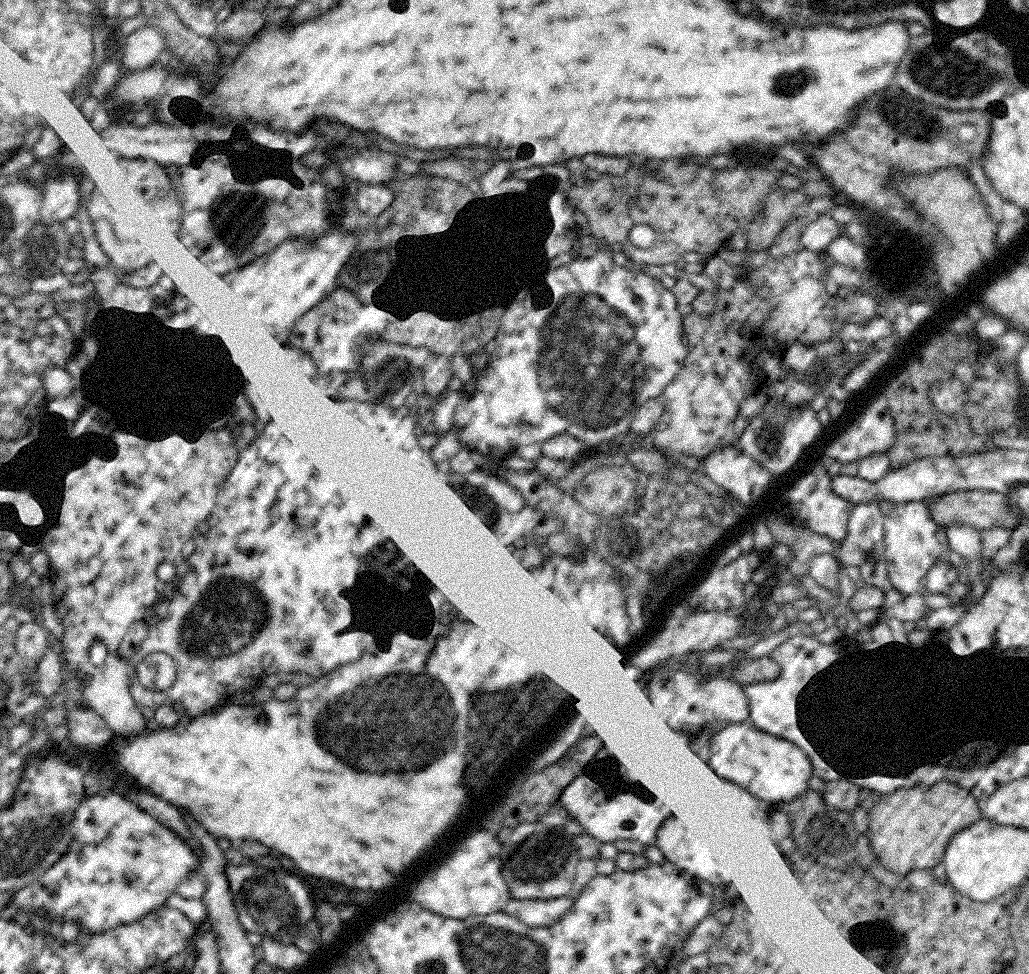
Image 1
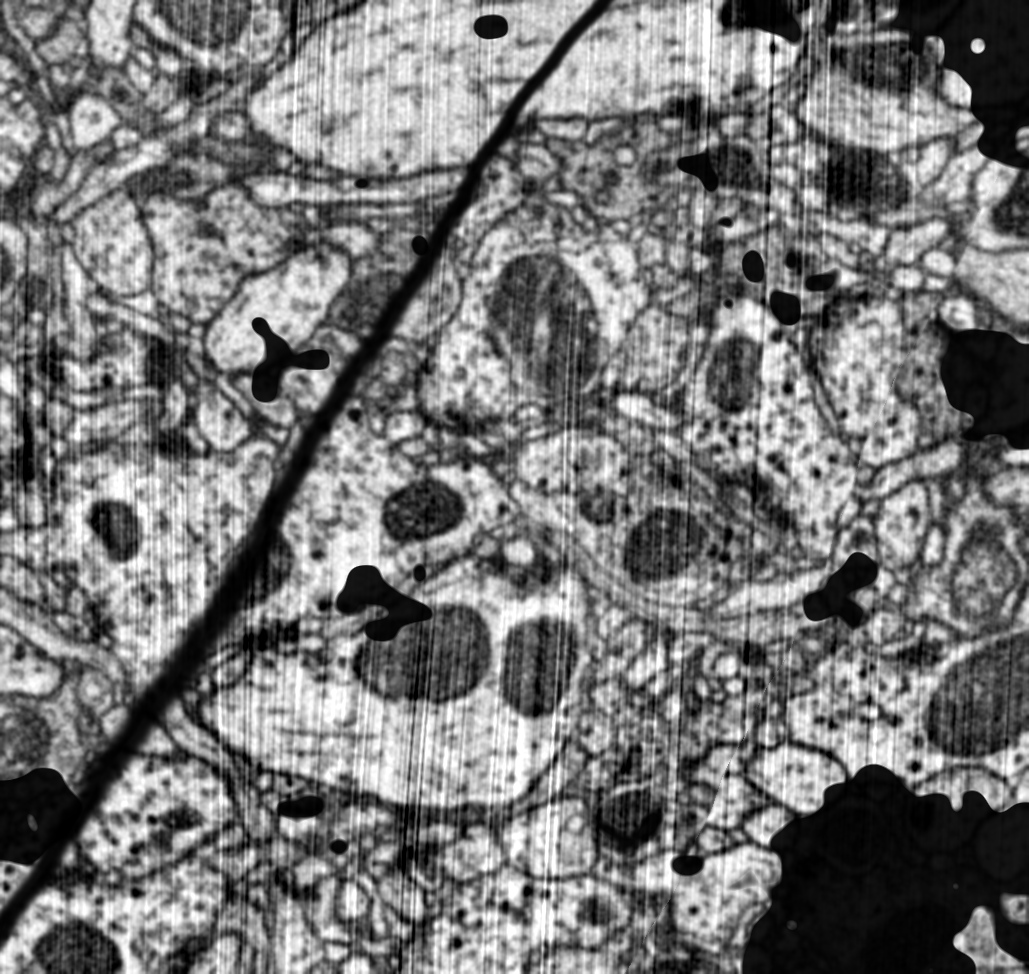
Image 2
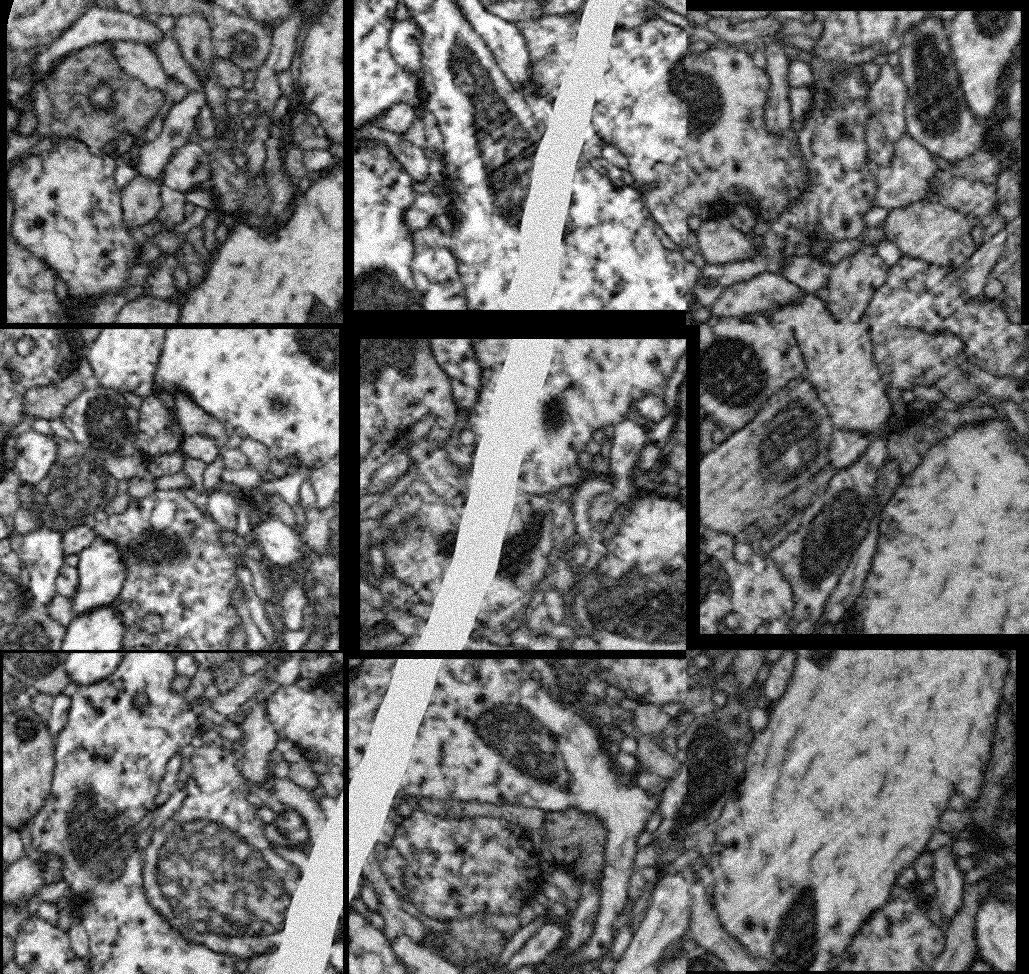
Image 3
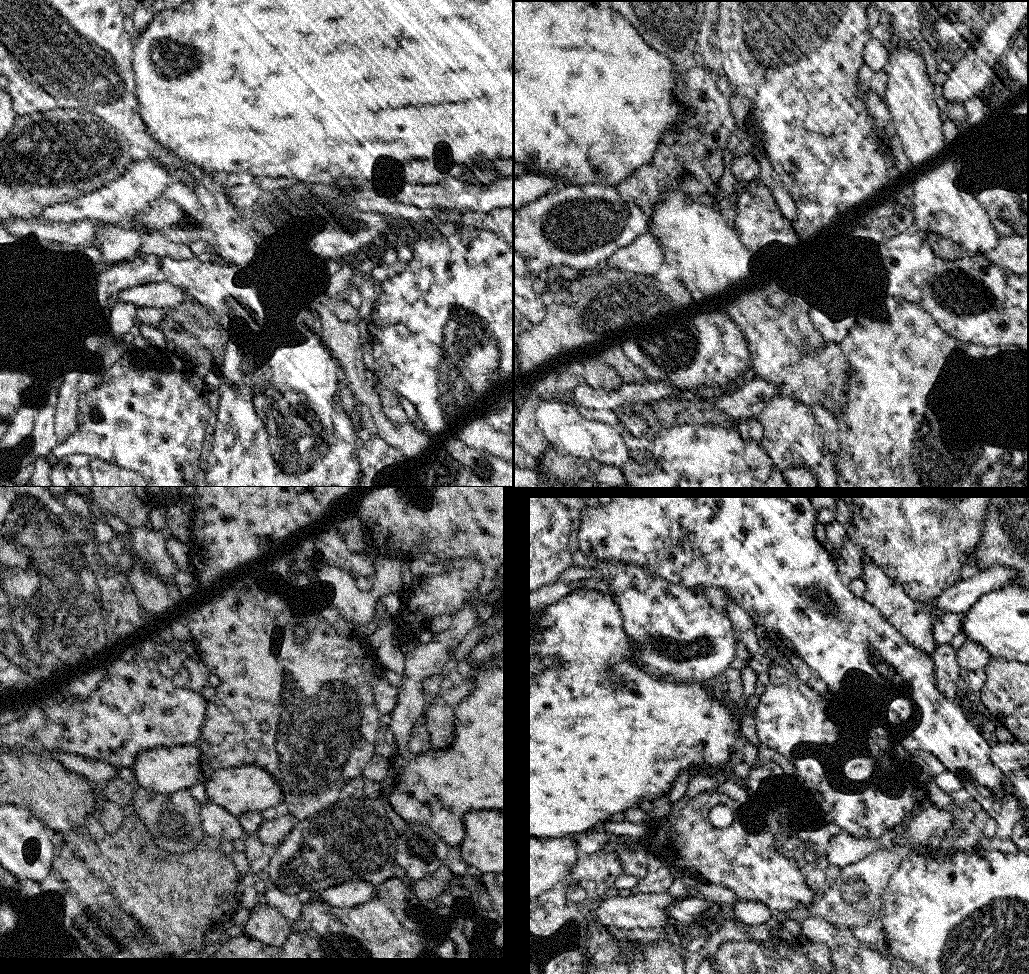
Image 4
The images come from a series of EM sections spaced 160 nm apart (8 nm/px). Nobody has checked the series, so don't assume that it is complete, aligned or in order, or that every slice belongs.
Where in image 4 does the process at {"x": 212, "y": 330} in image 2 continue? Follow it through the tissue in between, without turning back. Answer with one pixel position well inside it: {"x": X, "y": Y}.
{"x": 695, "y": 239}

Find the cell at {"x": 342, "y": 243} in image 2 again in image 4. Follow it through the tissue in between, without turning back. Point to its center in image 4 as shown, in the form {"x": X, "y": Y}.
{"x": 645, "y": 257}

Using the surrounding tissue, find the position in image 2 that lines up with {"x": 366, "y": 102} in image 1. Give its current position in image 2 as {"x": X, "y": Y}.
{"x": 312, "y": 151}

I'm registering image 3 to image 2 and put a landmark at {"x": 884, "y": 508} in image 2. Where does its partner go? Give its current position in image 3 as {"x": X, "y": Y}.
{"x": 310, "y": 818}

